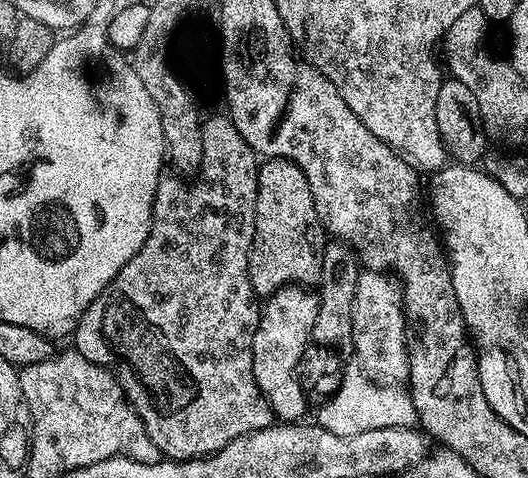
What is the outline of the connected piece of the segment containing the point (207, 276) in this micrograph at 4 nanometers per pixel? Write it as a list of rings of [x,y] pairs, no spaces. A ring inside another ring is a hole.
[[[225,114],[203,122],[202,166],[192,181],[174,173],[159,179],[144,245],[110,282],[110,299],[100,313],[106,320],[103,327],[110,343],[134,363],[134,371],[142,371],[142,383],[150,383],[150,391],[158,395],[158,403],[166,411],[164,431],[170,434],[170,439],[159,438],[157,444],[159,452],[170,461],[215,455],[224,445],[236,441],[236,437],[263,431],[272,423],[270,406],[256,385],[247,343],[255,324],[242,319],[256,302],[250,289],[249,257],[260,166],[260,159],[254,154],[255,148],[246,144]]]

